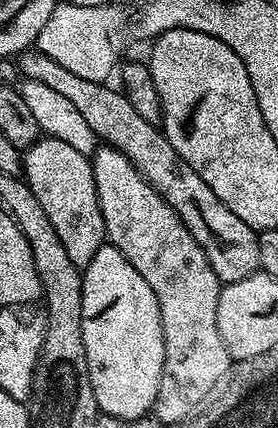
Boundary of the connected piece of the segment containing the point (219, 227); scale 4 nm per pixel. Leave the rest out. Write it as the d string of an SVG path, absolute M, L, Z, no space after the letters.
M39 49L24 50L17 58L18 73L28 82L49 84L61 96L66 96L73 104L77 104L77 112L93 128L96 139L102 140L106 145L120 150L131 163L141 172L141 176L152 186L163 199L181 216L185 228L193 232L193 240L201 244L201 252L205 252L205 260L209 260L209 268L217 272L220 283L245 280L245 276L260 273L259 261L261 255L257 252L258 233L241 216L236 216L213 196L213 188L181 160L177 148L169 144L166 134L156 123L144 120L133 109L133 104L118 89L111 84L85 80L76 76L66 68L61 68L57 60L49 60Z

